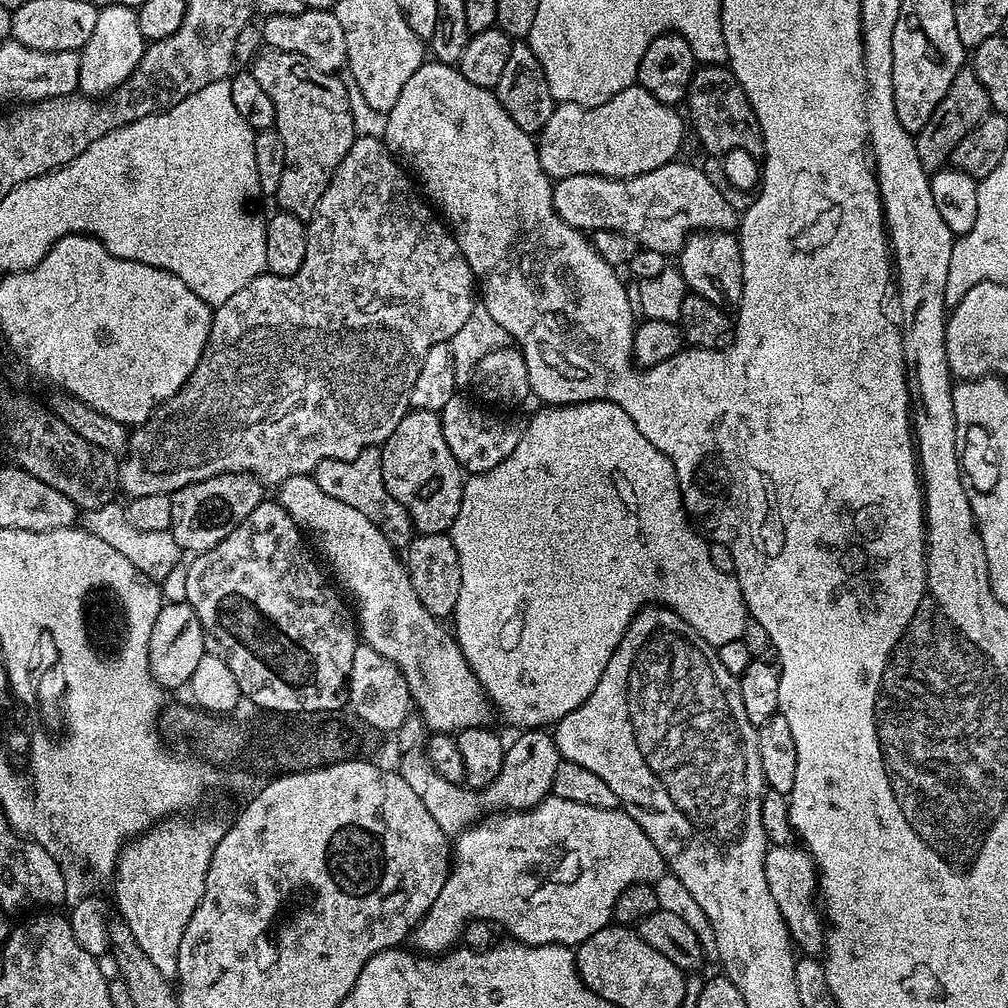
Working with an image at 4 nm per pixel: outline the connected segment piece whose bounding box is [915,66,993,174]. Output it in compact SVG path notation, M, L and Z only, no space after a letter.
M971 67L961 68L960 73L950 82L950 90L946 90L946 98L938 102L938 110L930 114L930 122L922 126L920 132L915 133L918 162L922 162L924 171L931 174L940 171L951 161L954 146L974 130L993 111L990 98L986 94L986 86L978 82L978 74L972 72Z

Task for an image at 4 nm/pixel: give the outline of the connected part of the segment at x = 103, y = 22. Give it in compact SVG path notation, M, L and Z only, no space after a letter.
M112 2L109 8L101 7L98 22L94 22L94 34L84 43L80 53L80 87L83 95L93 98L107 97L120 84L134 74L142 58L146 41L138 26L137 9L127 8L118 2Z

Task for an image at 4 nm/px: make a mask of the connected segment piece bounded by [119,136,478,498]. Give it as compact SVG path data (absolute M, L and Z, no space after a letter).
M357 136L352 143L346 158L342 158L334 170L334 178L330 186L326 186L326 194L322 194L322 202L318 202L316 212L307 221L307 226L308 245L302 270L293 276L265 274L254 278L254 282L242 286L238 294L215 305L210 338L206 342L206 350L202 350L202 358L198 358L194 374L186 378L178 394L156 407L146 423L137 424L131 429L128 447L119 461L120 492L126 494L125 497L171 494L179 488L214 478L223 472L246 472L265 486L278 486L291 476L315 473L324 460L358 458L362 450L383 445L384 440L394 434L398 422L402 422L402 418L410 411L410 390L414 390L414 382L418 378L418 370L422 370L426 354L430 354L434 346L450 341L465 325L472 308L478 303L474 295L474 277L456 237L446 227L445 221L426 203L409 173L388 151L388 145L383 139L375 140L369 136Z

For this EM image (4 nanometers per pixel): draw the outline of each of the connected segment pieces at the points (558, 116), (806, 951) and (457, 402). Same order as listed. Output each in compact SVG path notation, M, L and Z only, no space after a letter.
M633 86L614 94L602 106L583 108L577 104L556 104L550 120L538 133L536 149L542 170L553 181L574 174L609 176L615 180L634 178L677 159L684 144L686 120L670 104L658 102L645 88Z
M773 844L764 859L764 869L766 886L770 886L770 895L774 897L774 902L778 902L778 910L782 910L793 945L805 956L819 957L824 950L826 924L818 911L818 869L815 860L803 847Z
M457 394L450 398L450 402L446 402L446 406L438 414L446 446L450 446L450 454L454 454L460 467L468 474L494 470L498 462L514 454L514 446L518 446L524 433L521 421L511 420L508 417L511 415L476 404L471 404L463 394Z

